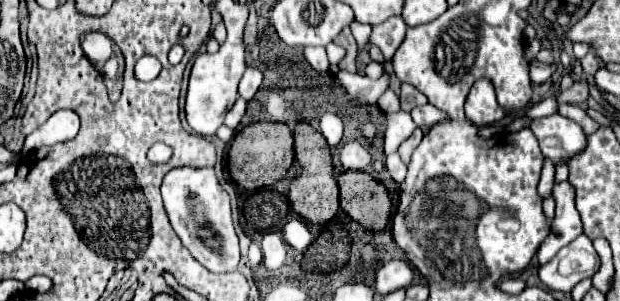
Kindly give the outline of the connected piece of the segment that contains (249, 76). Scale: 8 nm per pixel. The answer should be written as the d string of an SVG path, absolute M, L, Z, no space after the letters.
M247 68L245 74L243 74L243 78L241 78L241 84L239 84L239 96L249 102L257 94L261 82L263 82L261 80L261 70Z

